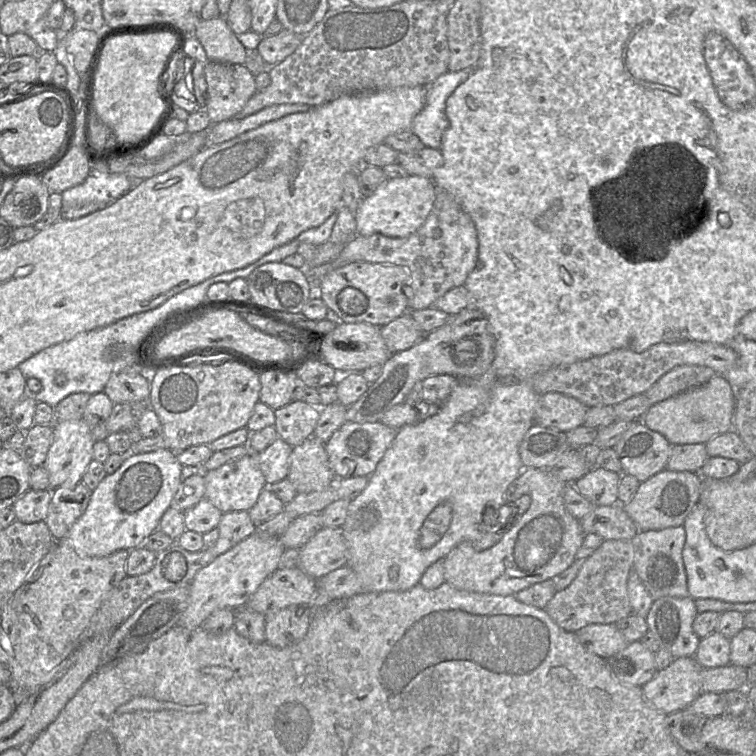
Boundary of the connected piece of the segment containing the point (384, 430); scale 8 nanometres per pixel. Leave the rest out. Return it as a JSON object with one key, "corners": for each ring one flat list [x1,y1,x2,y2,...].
{"corners":[[345,422,325,443,336,479,369,477,396,436,397,430,383,423]]}

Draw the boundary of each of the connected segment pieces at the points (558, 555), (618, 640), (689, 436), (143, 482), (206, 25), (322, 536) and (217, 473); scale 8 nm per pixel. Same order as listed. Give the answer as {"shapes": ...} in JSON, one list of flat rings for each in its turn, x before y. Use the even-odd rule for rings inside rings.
{"shapes":[[[524,468,508,487,505,502,514,503,523,495,531,499,528,510,515,517,514,523,492,547,478,551,469,541,462,541,443,559,445,581,457,589,495,595,514,595,536,583,551,579,566,570,575,561,575,554,582,544,585,533,580,521,565,507,564,489,566,484,552,476,546,469]],[[589,624,575,633,588,651,603,659,621,651,629,643,615,624]],[[715,374,699,387,688,389,648,408,642,422,659,432,672,445,706,444,715,436,733,429,736,390,720,374]],[[167,448,159,449,153,452,146,453,129,453,125,456,122,465,112,474,107,474,106,477,99,483,97,488,93,490,89,505,84,514,75,522,67,536,58,541,64,541,68,548,73,549,79,555,88,557,104,557,111,555,118,550,133,550,141,547,145,540,159,528,160,520,167,509,171,507,172,500,178,491,178,488,182,482,181,470,183,465,178,461,176,452,173,452]],[[225,17,201,21,192,35,202,44,208,61,245,63,247,50,230,29]],[[342,526,323,527,300,548,297,567,314,579,348,564,349,551]],[[252,452,217,469,203,471,203,475,206,486,205,498,222,513,249,511,257,502,261,491,267,487,265,477]]]}

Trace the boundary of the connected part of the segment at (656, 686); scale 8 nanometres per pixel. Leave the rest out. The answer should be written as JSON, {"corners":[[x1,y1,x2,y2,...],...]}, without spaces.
{"corners":[[694,656,675,658,641,687,643,696,666,715,684,710,703,693,701,671]]}

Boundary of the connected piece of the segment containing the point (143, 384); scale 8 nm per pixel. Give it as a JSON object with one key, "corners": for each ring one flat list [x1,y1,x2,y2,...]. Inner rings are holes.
{"corners":[[138,372,112,373,103,392,113,404,147,402,150,396,148,375]]}

